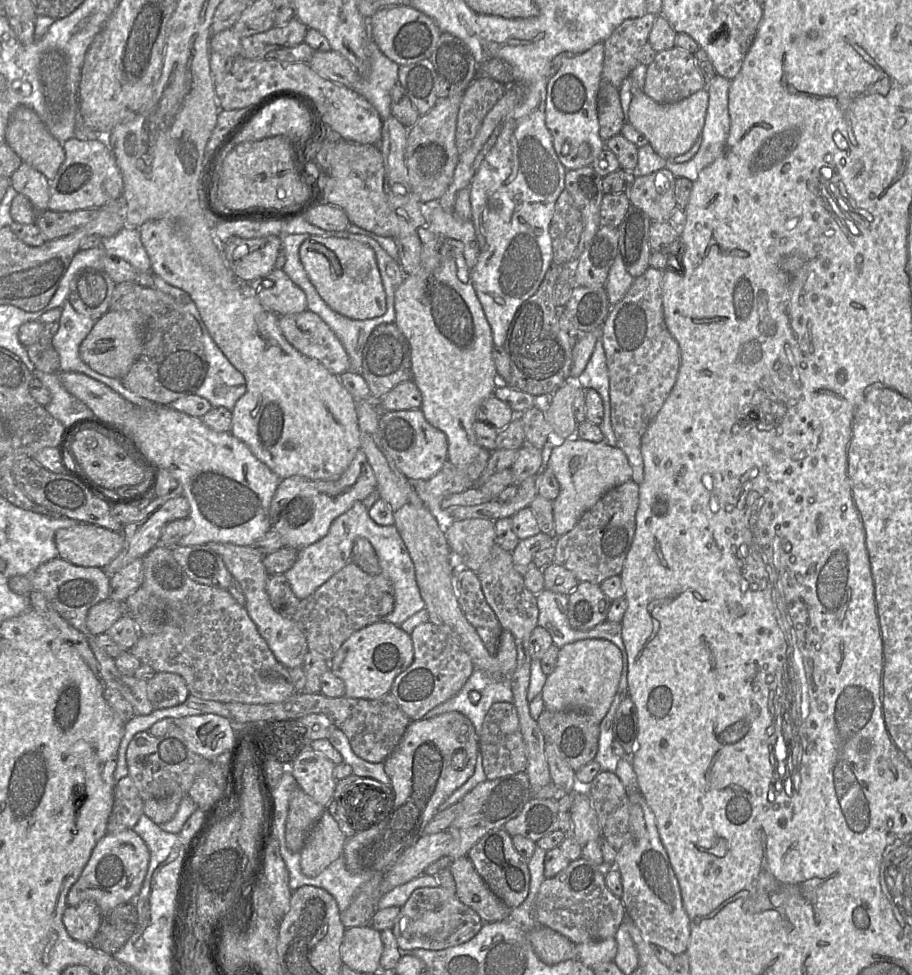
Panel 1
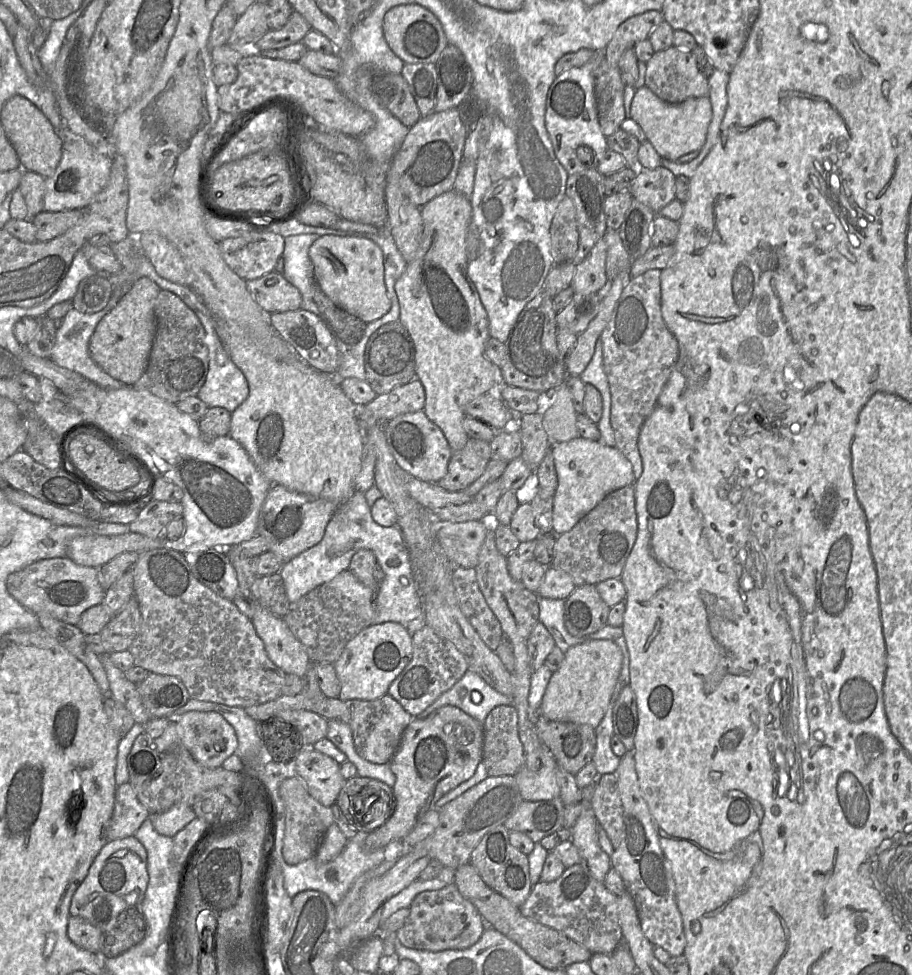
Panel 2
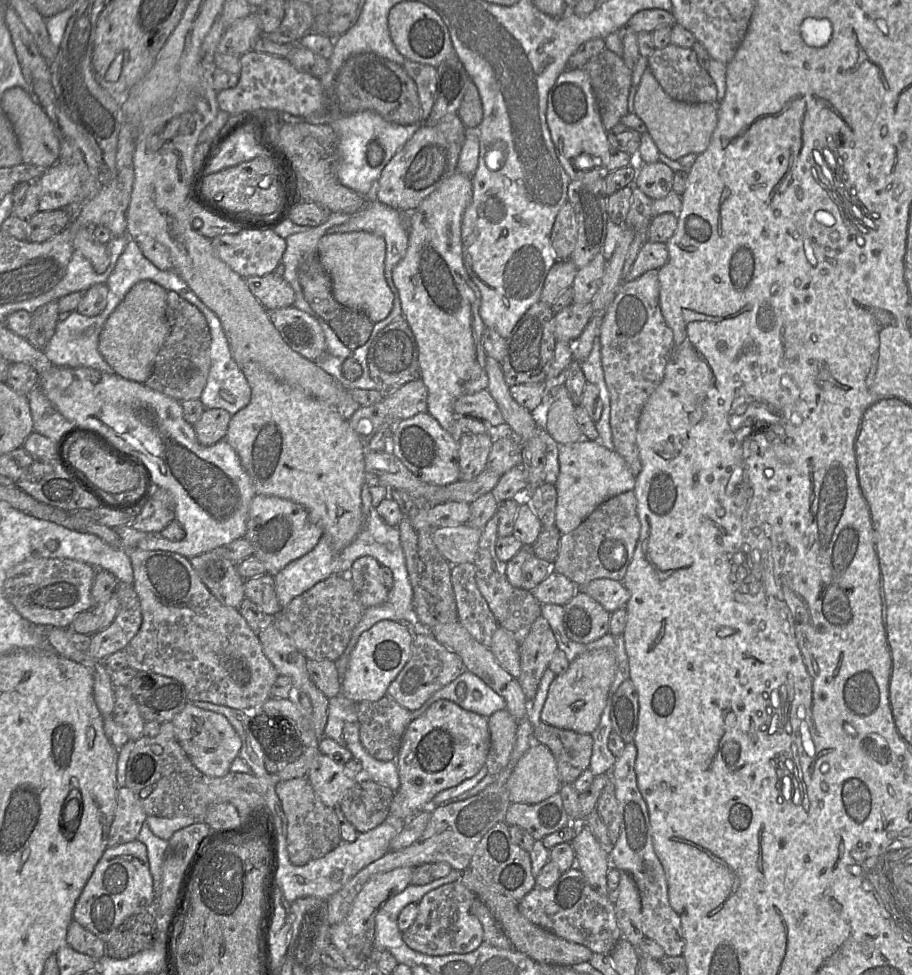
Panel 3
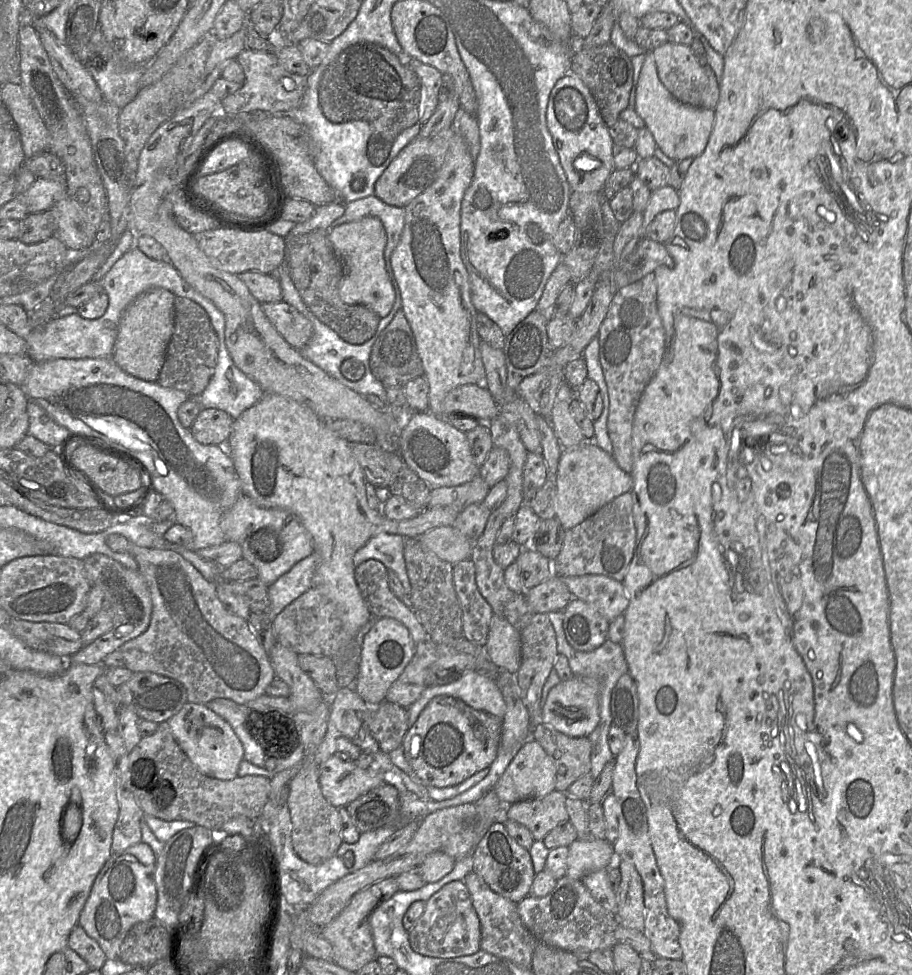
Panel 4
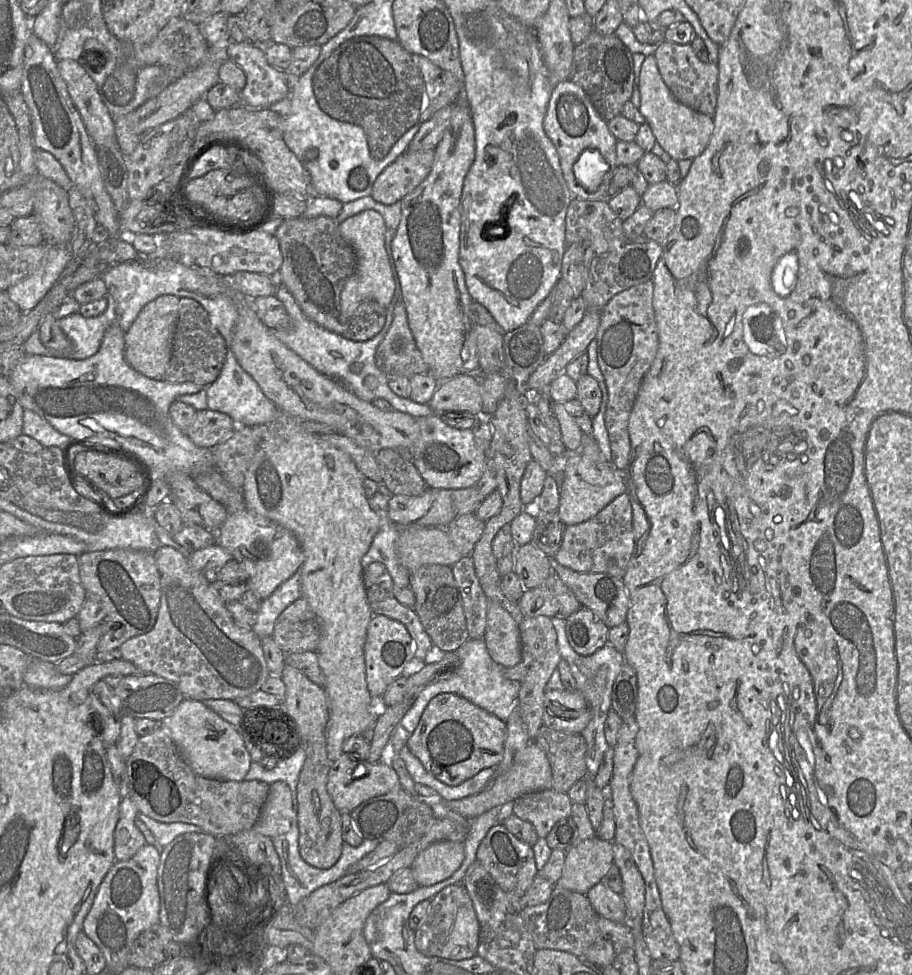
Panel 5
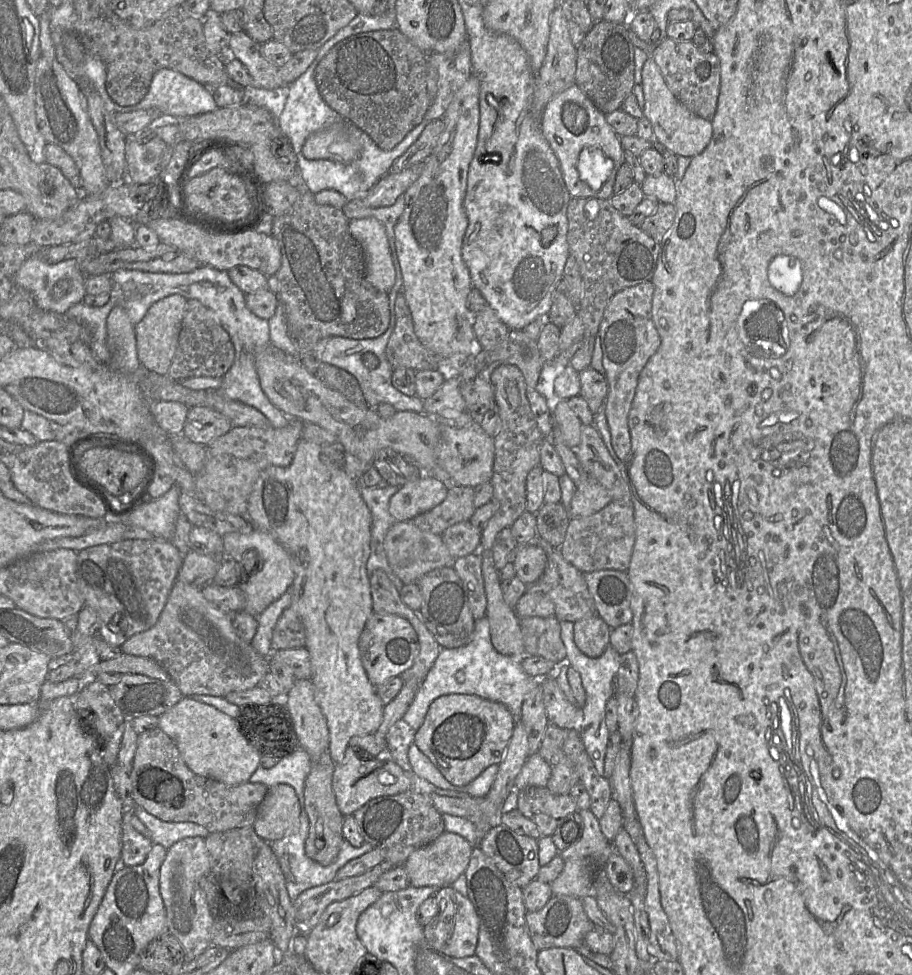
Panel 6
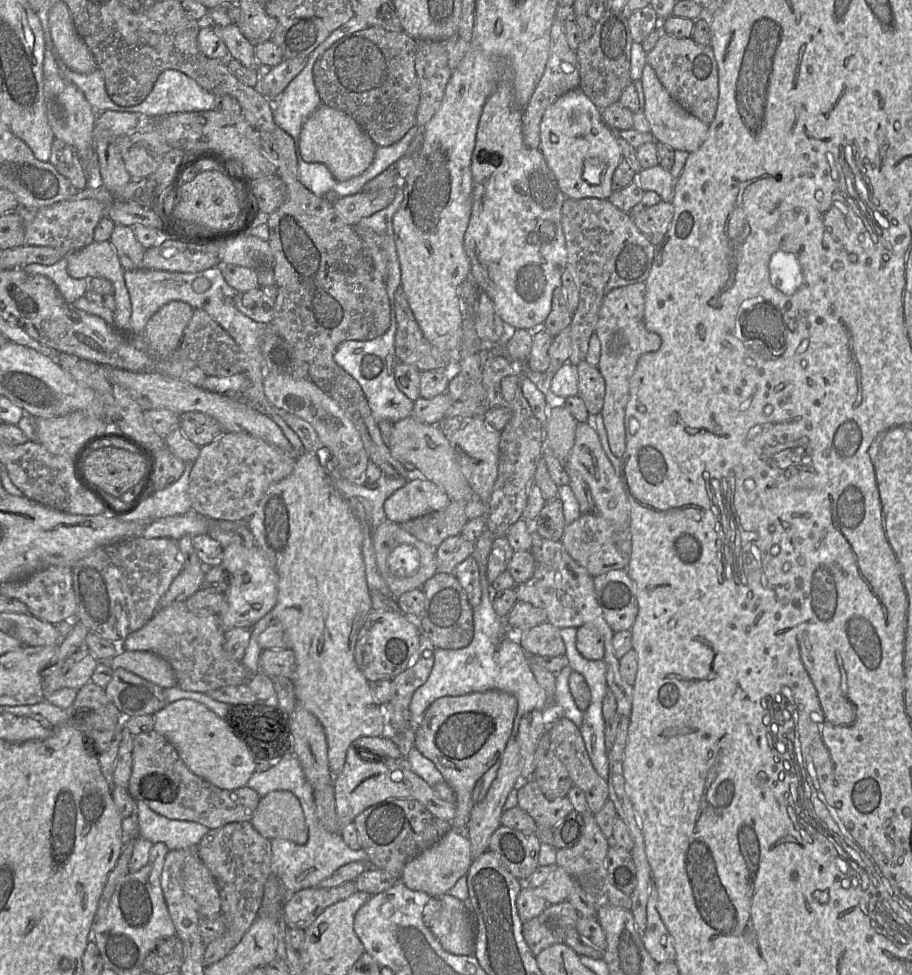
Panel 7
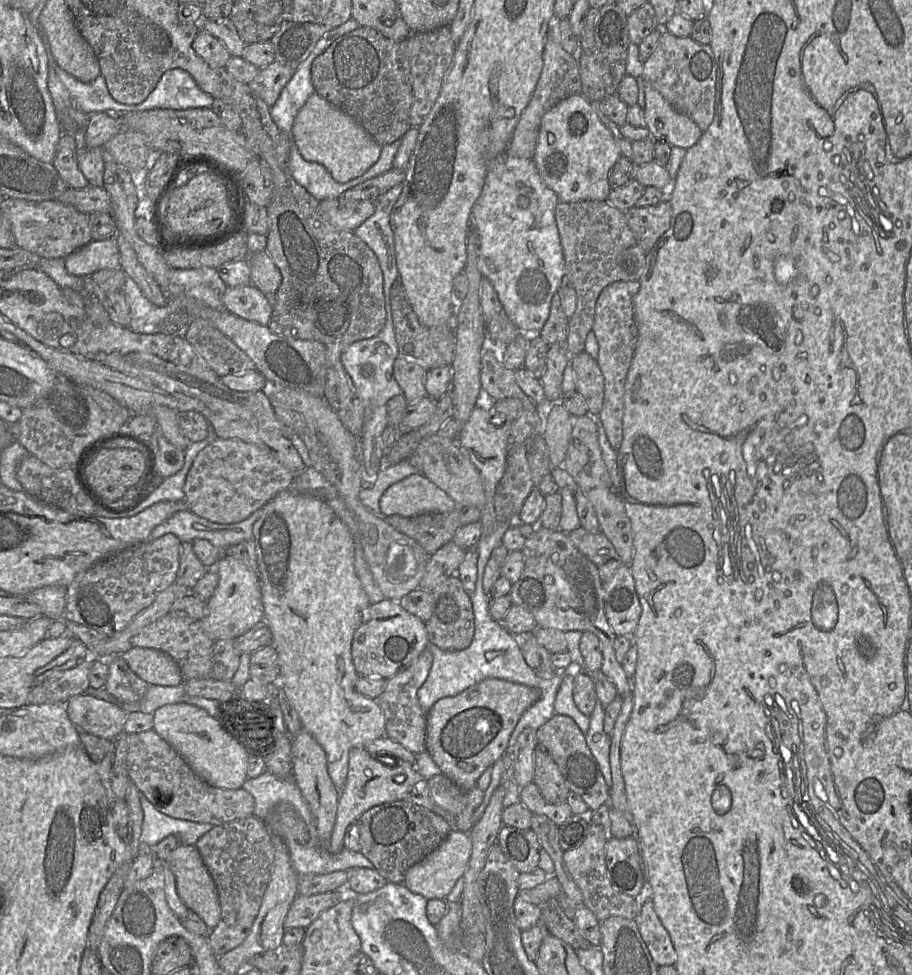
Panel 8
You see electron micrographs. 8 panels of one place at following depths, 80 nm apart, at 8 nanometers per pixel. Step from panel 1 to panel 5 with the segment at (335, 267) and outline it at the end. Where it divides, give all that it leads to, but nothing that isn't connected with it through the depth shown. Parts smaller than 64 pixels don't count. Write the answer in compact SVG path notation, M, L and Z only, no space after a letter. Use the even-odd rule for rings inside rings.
M373 210L354 215L339 224L342 238L350 244L357 257L355 274L346 282L341 291L341 321L348 321L357 307L366 300L375 300L387 308L394 296L395 282L385 249L386 226L382 216Z

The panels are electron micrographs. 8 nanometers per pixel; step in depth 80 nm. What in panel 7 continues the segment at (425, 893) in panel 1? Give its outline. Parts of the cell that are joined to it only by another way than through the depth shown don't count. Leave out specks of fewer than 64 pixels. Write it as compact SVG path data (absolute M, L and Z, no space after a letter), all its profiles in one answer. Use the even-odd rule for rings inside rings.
M446 893L439 898L440 911L429 927L442 948L454 955L474 952L474 918L468 904Z

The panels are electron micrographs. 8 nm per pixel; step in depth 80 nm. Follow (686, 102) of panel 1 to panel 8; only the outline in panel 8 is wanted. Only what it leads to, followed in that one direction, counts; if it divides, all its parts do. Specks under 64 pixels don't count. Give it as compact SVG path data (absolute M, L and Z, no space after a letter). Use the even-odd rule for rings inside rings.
M644 82L644 92L646 127L655 140L664 140L671 146L686 150L698 142L703 132L692 119L676 110L649 82Z

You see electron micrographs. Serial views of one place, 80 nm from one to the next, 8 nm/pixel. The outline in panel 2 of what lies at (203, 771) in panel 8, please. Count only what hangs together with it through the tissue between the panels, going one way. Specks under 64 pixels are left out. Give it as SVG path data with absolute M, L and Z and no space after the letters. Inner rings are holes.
M189 711L177 720L177 724L184 746L204 767L221 767L237 751L235 729L218 712Z

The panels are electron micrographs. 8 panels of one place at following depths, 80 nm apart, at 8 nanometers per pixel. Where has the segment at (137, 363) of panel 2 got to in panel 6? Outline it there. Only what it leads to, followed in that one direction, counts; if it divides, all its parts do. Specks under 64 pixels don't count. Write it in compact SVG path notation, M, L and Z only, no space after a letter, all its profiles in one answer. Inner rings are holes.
M178 294L162 298L134 326L138 359L146 370L160 375L167 374L177 347L186 302L187 299Z

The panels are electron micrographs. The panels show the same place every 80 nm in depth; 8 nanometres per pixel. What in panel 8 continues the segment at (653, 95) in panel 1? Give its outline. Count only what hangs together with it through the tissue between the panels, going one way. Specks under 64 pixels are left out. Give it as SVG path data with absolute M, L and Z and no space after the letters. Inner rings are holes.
M662 31L656 49L643 64L641 77L676 110L692 119L702 132L707 130L715 115L717 83L717 64L709 44Z

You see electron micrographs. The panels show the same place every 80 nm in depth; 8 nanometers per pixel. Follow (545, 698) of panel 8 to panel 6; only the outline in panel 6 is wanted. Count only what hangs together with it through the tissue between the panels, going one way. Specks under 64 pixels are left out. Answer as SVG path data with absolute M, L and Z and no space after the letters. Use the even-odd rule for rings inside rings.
M486 616L475 620L471 640L458 648L442 648L428 674L421 682L416 695L403 716L403 720L418 731L431 703L442 695L468 694L504 704L511 712L514 726L521 721L523 701L535 688L540 678L528 675L521 665L523 658L511 658L498 653L492 645L490 624Z

